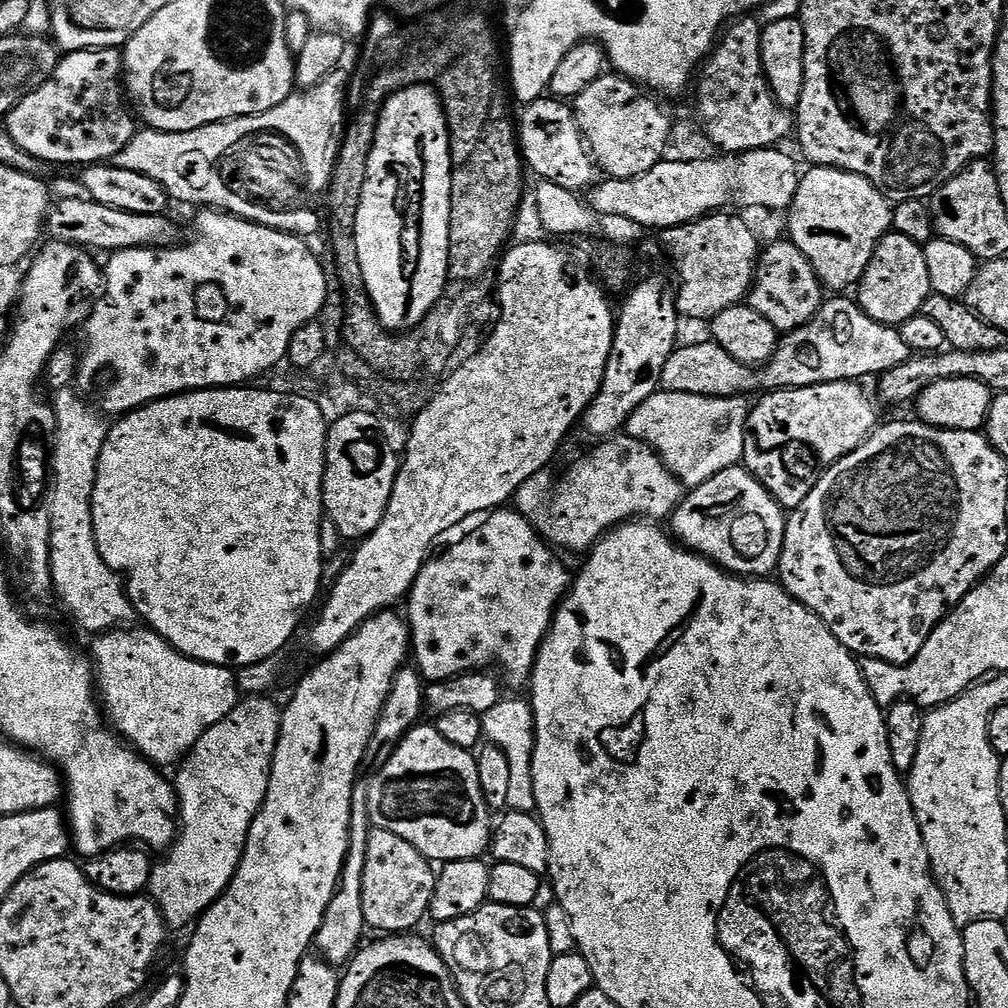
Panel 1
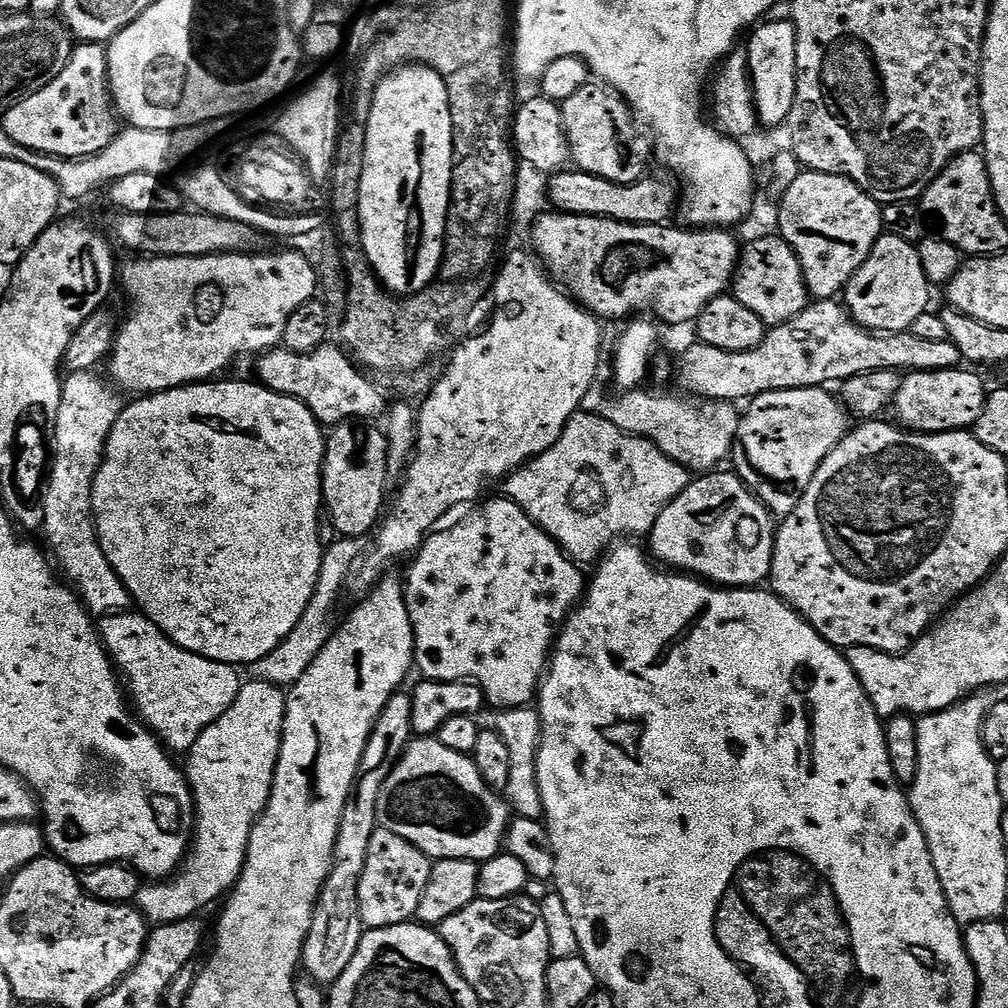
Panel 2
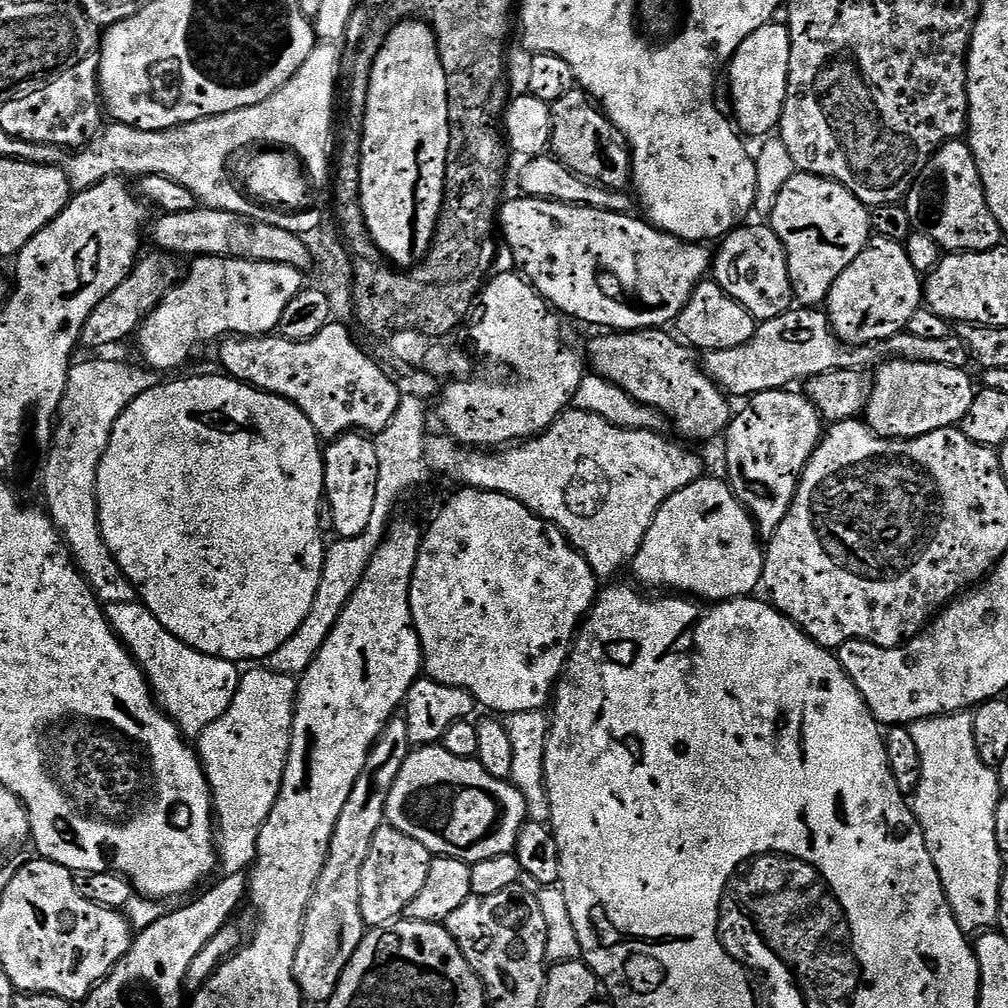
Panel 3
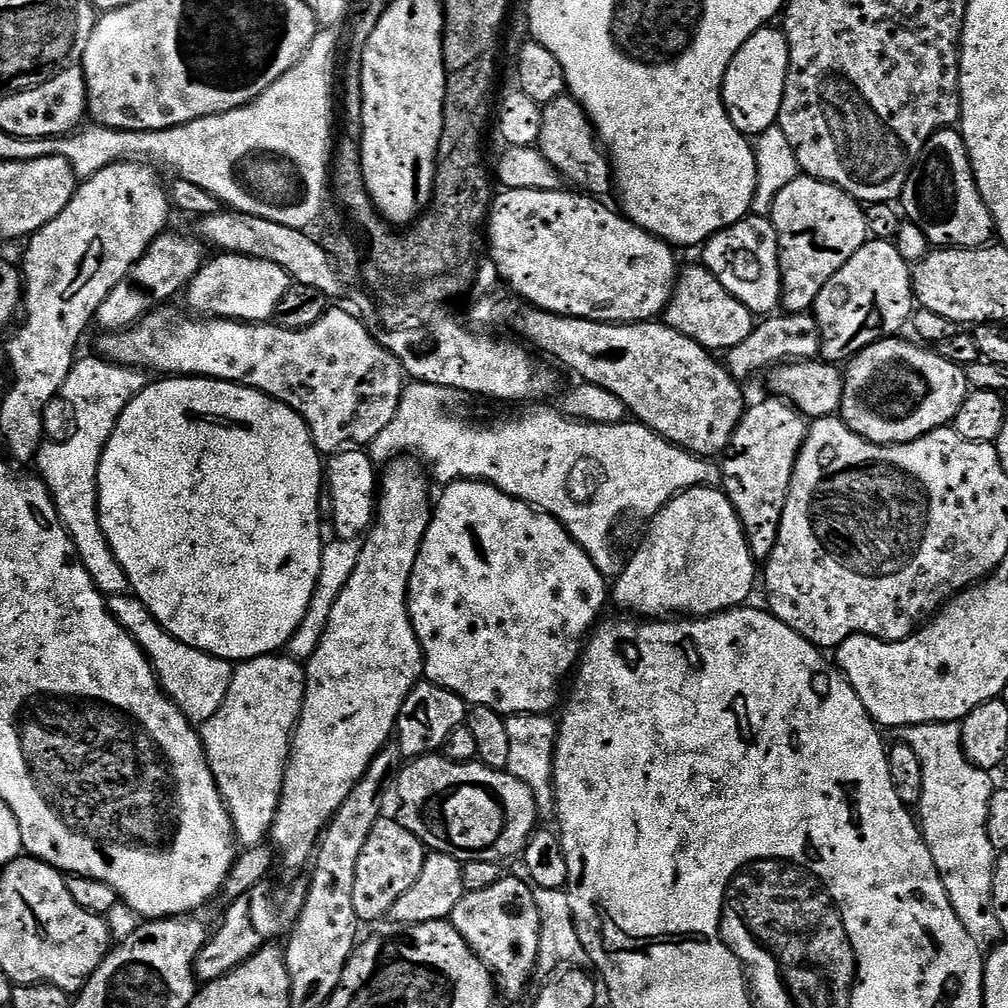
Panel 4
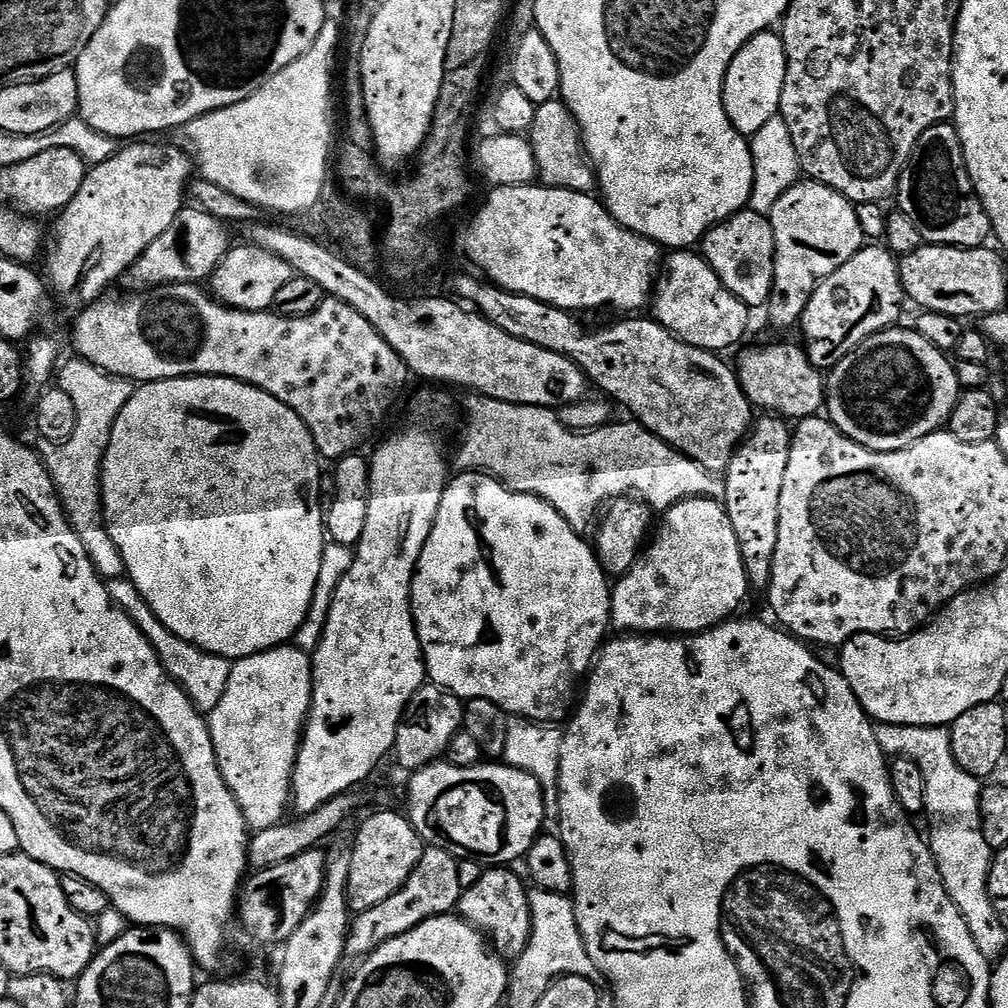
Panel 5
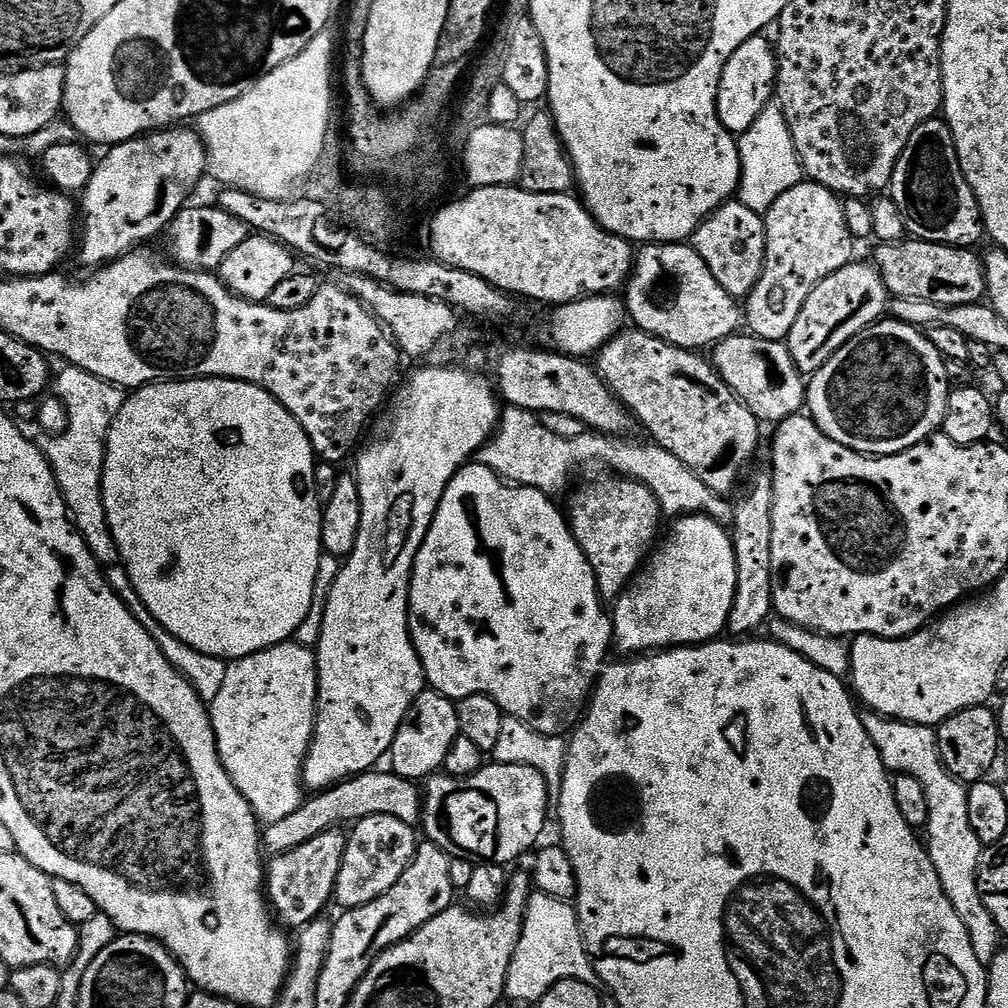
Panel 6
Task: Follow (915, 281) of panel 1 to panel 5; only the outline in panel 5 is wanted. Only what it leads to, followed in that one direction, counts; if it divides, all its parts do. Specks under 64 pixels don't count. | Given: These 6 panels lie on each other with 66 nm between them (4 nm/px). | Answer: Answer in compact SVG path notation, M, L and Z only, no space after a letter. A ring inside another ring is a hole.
M884 246L861 248L846 266L834 270L834 274L816 287L806 306L798 328L804 331L802 347L808 353L808 360L818 369L830 370L842 362L846 354L866 342L866 338L899 325L903 304L906 304L906 297L897 257Z

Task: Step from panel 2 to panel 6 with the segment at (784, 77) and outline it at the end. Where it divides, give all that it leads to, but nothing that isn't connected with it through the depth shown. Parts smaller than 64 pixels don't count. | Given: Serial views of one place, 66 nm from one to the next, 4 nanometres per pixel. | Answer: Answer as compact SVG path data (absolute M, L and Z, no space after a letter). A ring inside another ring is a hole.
M767 35L751 36L726 62L722 70L722 78L718 86L718 118L722 126L733 134L742 134L754 126L758 114L766 110L766 106L773 103L776 91L776 62L778 59L777 49L767 40Z

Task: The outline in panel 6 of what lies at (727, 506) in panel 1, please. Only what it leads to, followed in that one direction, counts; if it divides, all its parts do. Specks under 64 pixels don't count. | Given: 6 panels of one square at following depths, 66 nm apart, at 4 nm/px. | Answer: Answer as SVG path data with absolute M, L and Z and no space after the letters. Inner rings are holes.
M684 514L677 520L680 521L673 526L672 533L668 536L668 544L662 545L663 543L661 543L659 547L647 557L646 563L637 571L624 591L621 592L614 601L614 607L616 607L616 609L611 609L610 615L612 618L612 638L615 651L628 652L624 654L651 654L657 650L679 648L689 644L707 644L709 640L717 639L728 627L730 606L734 606L734 594L736 593L736 583L738 582L736 555L734 554L734 546L732 545L732 537L729 529L725 527L725 525L719 524L719 522L712 519L712 517L703 514Z

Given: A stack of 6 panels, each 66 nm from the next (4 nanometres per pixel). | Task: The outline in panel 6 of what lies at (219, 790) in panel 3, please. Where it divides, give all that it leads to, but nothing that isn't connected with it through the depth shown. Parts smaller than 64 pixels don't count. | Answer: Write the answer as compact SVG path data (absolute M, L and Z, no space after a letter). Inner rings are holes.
M295 642L275 644L261 652L250 654L228 664L226 678L218 698L210 702L212 729L216 735L216 753L225 770L230 774L234 786L250 802L257 820L267 826L282 822L306 799L302 787L304 760L308 747L316 734L316 695L319 672L316 671L316 654L309 645Z

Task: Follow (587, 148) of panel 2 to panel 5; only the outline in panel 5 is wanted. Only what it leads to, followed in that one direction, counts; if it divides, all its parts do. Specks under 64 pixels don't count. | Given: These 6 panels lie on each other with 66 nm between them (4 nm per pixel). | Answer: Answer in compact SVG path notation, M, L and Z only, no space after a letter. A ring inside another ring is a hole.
M557 98L536 105L532 131L526 139L534 150L534 162L539 183L546 188L569 188L575 192L595 193L598 188L598 173L587 152L580 128L572 116L572 111Z

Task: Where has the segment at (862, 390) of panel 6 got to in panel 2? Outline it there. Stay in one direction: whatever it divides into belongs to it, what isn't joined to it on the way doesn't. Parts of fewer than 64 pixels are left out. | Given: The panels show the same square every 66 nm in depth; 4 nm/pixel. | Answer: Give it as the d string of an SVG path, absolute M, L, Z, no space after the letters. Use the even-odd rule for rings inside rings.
M960 368L950 370L938 370L937 372L909 372L903 377L896 391L894 409L896 408L895 419L899 421L905 429L913 432L959 432L968 430L975 425L978 414L982 412L986 387L980 381L979 371L968 370L964 372Z

